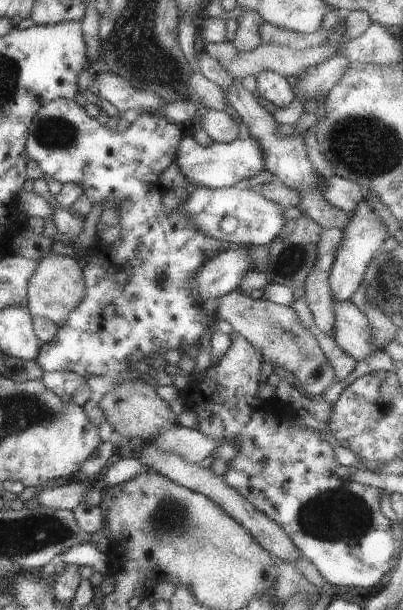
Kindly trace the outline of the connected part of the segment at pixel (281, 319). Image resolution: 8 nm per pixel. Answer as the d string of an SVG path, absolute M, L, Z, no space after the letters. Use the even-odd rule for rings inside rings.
M240 290L226 294L218 300L219 308L216 314L218 320L230 323L233 332L246 338L265 362L282 367L293 374L296 386L303 394L320 396L329 386L337 382L334 368L329 364L317 342L317 332L305 328L292 307L278 305L267 299L253 300Z

